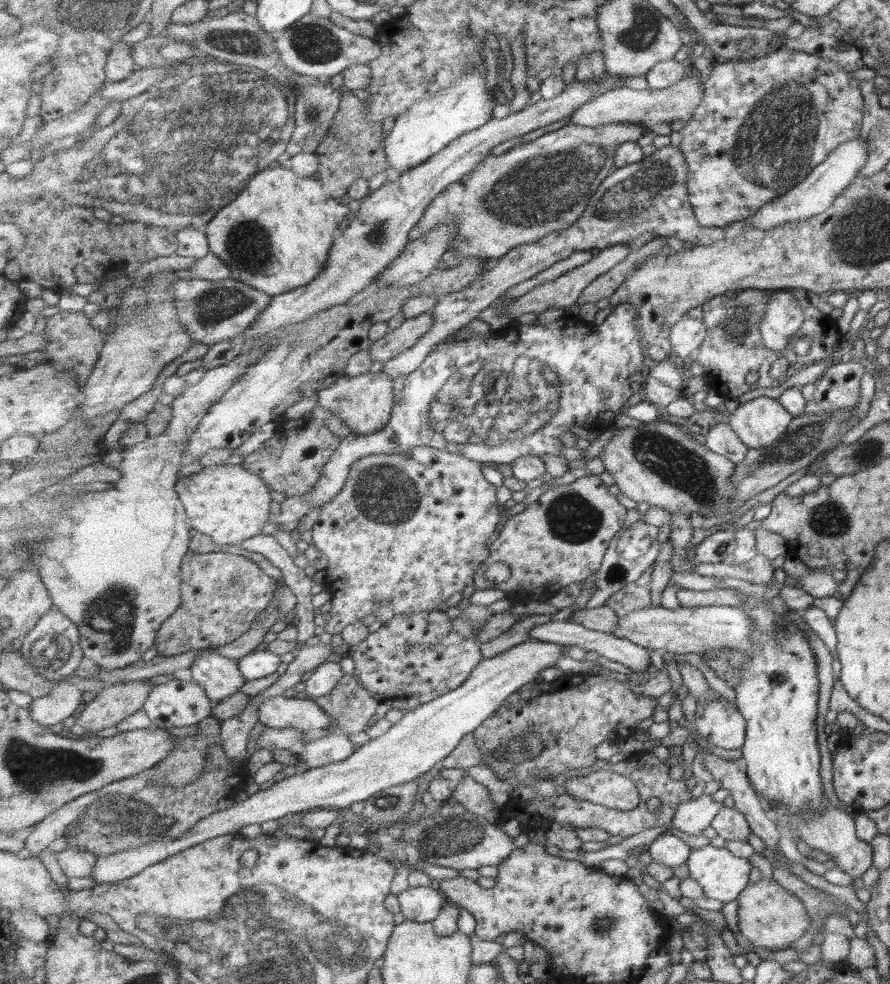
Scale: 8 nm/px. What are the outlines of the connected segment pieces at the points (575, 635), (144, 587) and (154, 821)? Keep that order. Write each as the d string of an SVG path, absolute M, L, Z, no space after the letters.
M568 619L563 621L552 621L548 624L537 626L536 628L533 628L530 637L533 641L553 642L565 647L570 647L572 645L582 647L585 651L592 651L598 656L609 659L609 661L627 666L629 669L633 670L633 672L645 674L645 672L649 672L648 670L653 670L649 661L651 652L647 652L643 646L638 646L631 640L614 636L614 634L611 633L595 631L591 628L586 628L583 624L569 622Z
M269 345L247 347L231 362L209 369L197 384L184 390L171 404L174 418L161 437L147 438L121 451L121 478L111 489L83 494L83 502L73 504L49 524L37 522L21 525L17 540L25 547L31 563L38 568L38 574L48 588L53 604L77 624L80 648L84 651L86 662L99 664L103 669L115 670L141 661L145 652L155 648L164 623L181 606L182 565L194 532L184 503L176 491L179 480L177 472L184 464L187 441L212 406L267 352Z
M323 642L300 649L296 652L294 660L288 664L286 672L280 676L279 681L274 686L253 696L252 701L240 715L222 722L223 751L229 759L229 764L235 763L234 765L214 768L213 771L199 775L197 780L191 781L179 789L173 789L171 783L153 787L149 783L152 770L147 769L143 773L112 782L99 790L84 794L73 800L69 806L65 806L64 830L63 810L58 809L57 814L51 814L49 818L45 818L37 826L37 830L33 832L29 842L25 842L26 847L31 848L31 852L33 852L29 852L29 854L38 857L45 850L45 846L49 846L55 852L69 850L69 848L81 848L81 850L89 850L98 857L103 857L123 852L123 850L139 848L143 844L157 842L165 838L171 838L171 840L181 838L197 822L201 822L203 818L218 812L219 802L223 798L232 798L237 792L247 788L247 782L252 777L245 765L250 757L249 752L247 752L247 744L249 744L249 732L259 722L257 708L261 706L261 702L265 698L282 695L285 690L293 688L295 684L301 682L301 676L305 672L314 671L318 666L321 666L334 649L329 643L323 644Z

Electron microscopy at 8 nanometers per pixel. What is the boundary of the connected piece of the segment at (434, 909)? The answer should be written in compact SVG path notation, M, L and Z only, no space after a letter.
M438 885L409 887L397 896L401 914L415 922L433 922L446 904L447 896Z

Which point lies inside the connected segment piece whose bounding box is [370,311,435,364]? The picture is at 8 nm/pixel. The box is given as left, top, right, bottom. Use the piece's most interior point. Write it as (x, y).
(398, 341)

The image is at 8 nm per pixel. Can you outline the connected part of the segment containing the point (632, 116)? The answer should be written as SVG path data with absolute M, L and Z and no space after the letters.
M690 72L677 84L664 89L654 89L648 86L646 89L634 90L629 87L621 87L611 89L608 93L601 93L571 114L569 122L592 127L603 124L619 124L619 122L643 126L650 131L650 135L645 134L645 136L636 140L642 148L652 144L654 135L669 136L673 132L680 133L683 126L693 118L697 104L703 98L702 94L703 85L701 85L697 74Z

